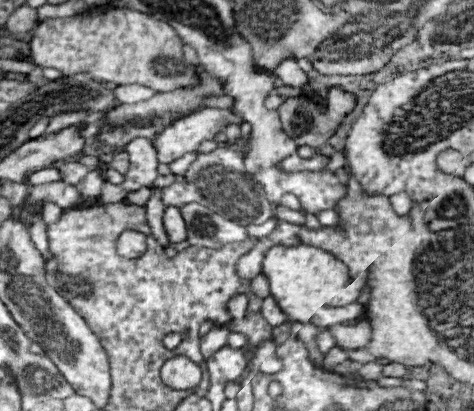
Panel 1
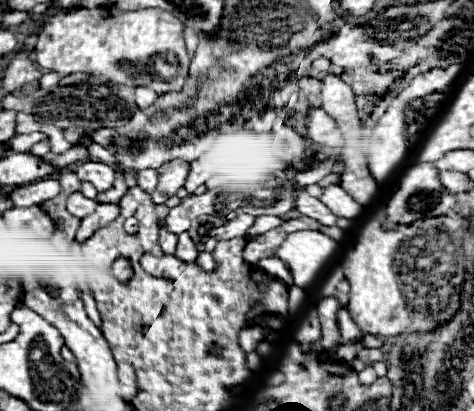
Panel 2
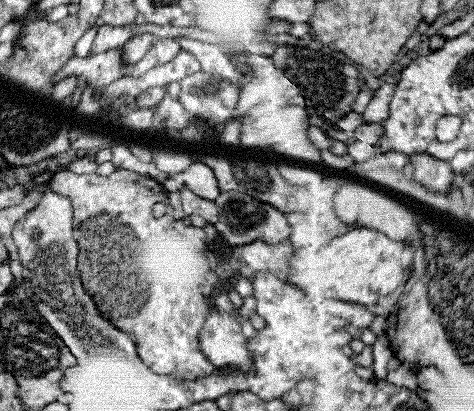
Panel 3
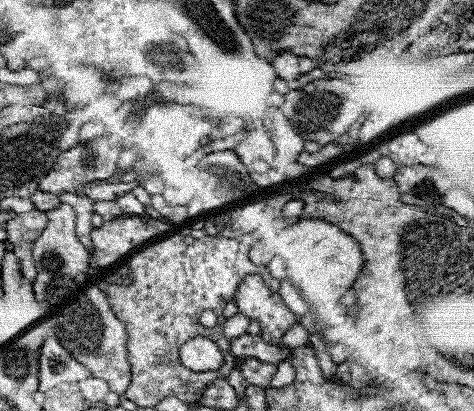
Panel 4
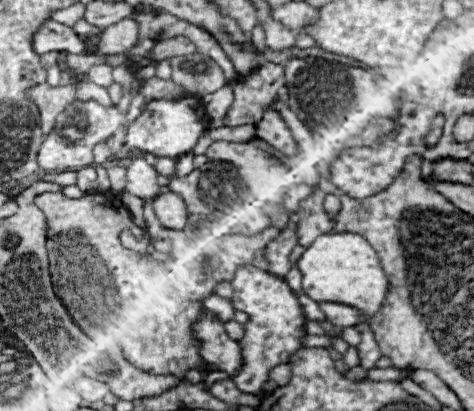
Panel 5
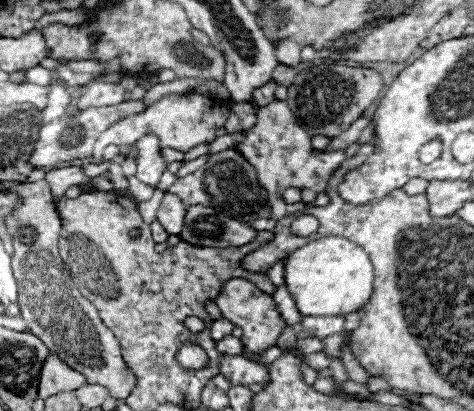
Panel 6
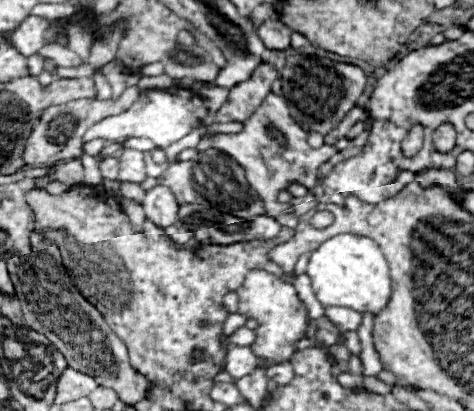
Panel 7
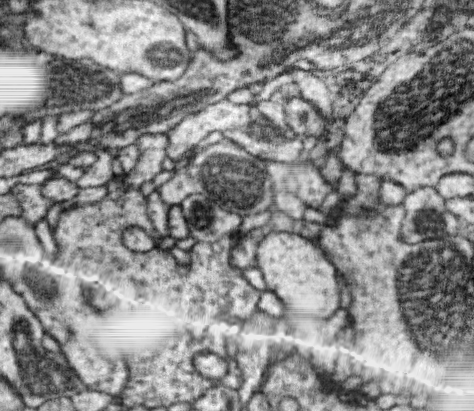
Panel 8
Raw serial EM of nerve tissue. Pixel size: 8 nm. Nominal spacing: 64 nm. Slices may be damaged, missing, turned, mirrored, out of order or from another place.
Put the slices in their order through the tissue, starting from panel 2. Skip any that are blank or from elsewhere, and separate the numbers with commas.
2, 8, 1, 4, 6, 7, 5, 3

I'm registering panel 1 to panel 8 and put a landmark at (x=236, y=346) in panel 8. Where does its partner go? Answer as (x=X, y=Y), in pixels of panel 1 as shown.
(x=209, y=356)

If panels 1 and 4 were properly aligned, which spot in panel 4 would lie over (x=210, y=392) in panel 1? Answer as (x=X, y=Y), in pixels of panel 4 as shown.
(x=234, y=377)

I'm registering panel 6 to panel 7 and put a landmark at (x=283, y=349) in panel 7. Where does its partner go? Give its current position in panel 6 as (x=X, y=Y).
(x=263, y=357)

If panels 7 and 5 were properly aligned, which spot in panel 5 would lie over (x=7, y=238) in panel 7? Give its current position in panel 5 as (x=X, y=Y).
(x=22, y=246)

